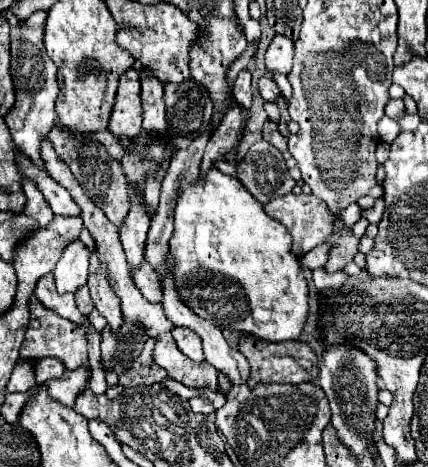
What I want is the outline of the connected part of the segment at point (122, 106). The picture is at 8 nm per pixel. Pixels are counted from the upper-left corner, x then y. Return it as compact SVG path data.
M128 69L120 75L120 87L110 117L112 135L136 137L142 131L142 105L140 105L140 73Z

